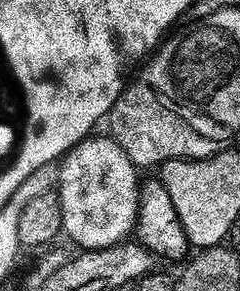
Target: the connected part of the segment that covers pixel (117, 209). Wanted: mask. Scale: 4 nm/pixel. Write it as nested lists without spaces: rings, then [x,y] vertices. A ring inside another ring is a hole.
[[[98,137],[87,138],[69,155],[65,163],[67,182],[60,189],[65,237],[83,246],[80,248],[86,252],[107,250],[110,246],[125,243],[135,233],[140,207],[140,170],[135,159],[126,154],[113,137]],[[106,202],[114,206],[110,214],[106,214]],[[106,218],[110,218],[110,222],[106,222]],[[106,226],[110,226],[110,238],[106,238]],[[118,226],[122,226],[122,234],[118,234]]]

